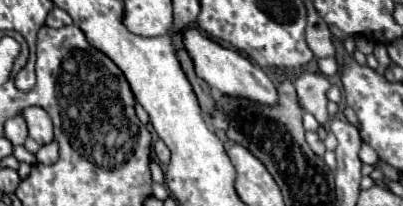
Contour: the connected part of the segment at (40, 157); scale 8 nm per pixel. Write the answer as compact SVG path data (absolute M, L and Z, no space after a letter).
M49 143L49 145L43 145L39 151L37 151L37 163L43 163L43 165L53 165L57 159L59 159L59 149L57 149L57 143Z

